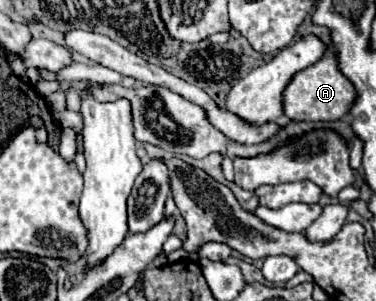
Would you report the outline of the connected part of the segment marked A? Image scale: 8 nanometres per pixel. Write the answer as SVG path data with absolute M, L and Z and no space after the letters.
M331 52L327 56L323 56L317 64L301 70L297 76L293 76L293 80L289 82L289 86L285 88L283 94L283 104L285 104L285 116L291 120L339 120L343 118L349 108L353 106L357 98L357 90L355 86L341 74L339 66L337 66L337 54Z

